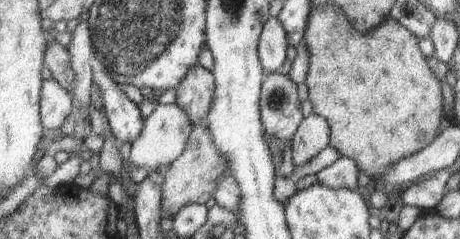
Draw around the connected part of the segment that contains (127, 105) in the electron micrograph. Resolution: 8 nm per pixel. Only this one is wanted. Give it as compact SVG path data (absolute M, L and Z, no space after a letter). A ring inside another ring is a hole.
M94 52L89 55L89 64L92 68L92 82L101 90L102 108L113 136L119 142L133 144L145 124L138 105L131 101L115 80L105 72L105 67Z

